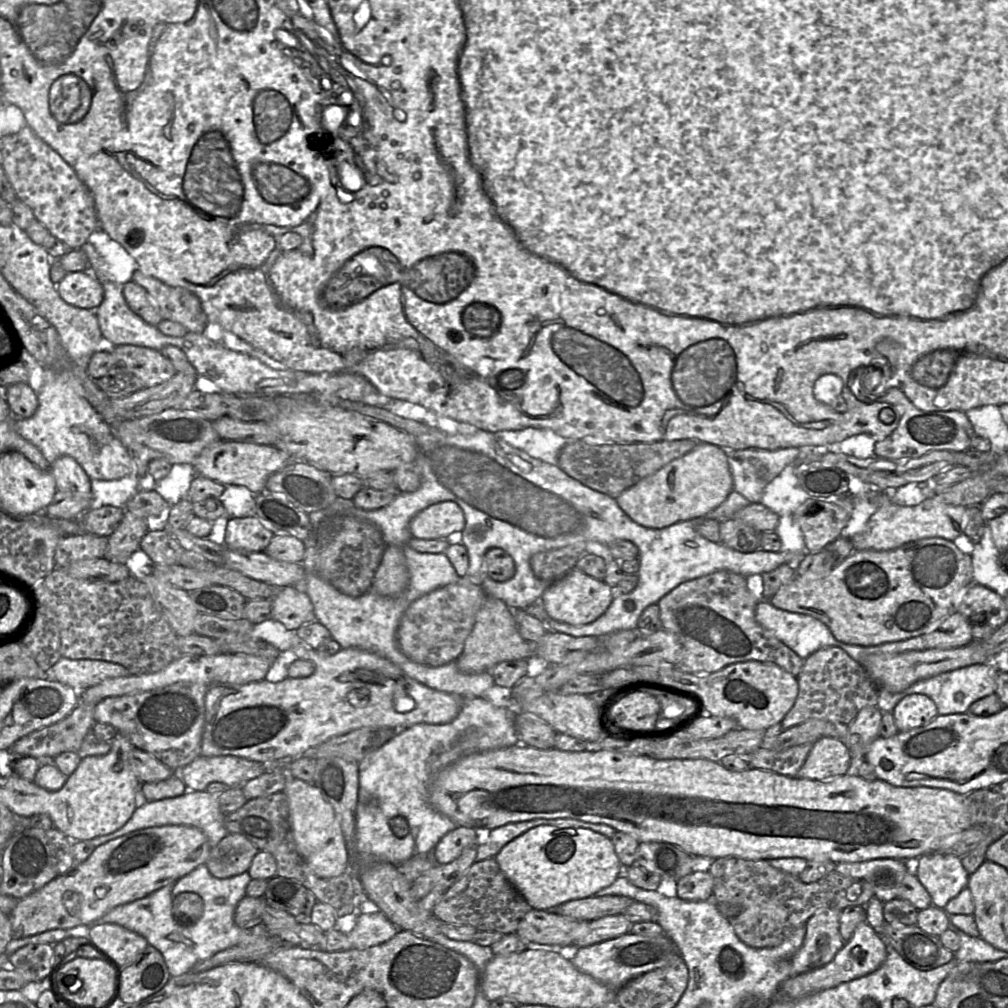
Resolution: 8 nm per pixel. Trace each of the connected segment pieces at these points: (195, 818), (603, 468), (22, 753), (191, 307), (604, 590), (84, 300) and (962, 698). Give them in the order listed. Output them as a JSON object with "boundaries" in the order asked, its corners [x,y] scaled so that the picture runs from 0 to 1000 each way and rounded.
{"boundaries":[[[[186,784],[180,790],[173,792],[165,792],[158,795],[139,795],[137,801],[133,805],[127,815],[107,828],[99,829],[88,834],[93,840],[97,840],[109,833],[127,827],[129,825],[150,820],[159,820],[166,818],[184,818],[191,819],[198,822],[206,832],[209,842],[213,840],[227,826],[223,820],[223,808],[217,801],[217,789],[203,785]]],[[[572,437],[563,440],[556,447],[553,462],[577,480],[612,494],[619,486],[688,446],[690,440],[692,438],[688,437],[668,437],[647,439],[586,441],[578,437]]],[[[77,697],[64,712],[50,720],[33,725],[17,735],[7,744],[15,751],[54,752],[63,746],[75,746],[84,731],[91,727],[95,717],[95,698]]],[[[136,267],[131,279],[141,284],[156,304],[162,317],[182,322],[187,329],[201,330],[205,321],[198,297],[189,289],[171,285]]],[[[570,563],[546,579],[537,595],[547,613],[566,620],[580,620],[594,613],[603,604],[609,591],[610,585],[599,575],[593,575]]],[[[82,269],[66,271],[56,285],[63,300],[76,306],[95,308],[103,297],[100,280]]],[[[987,655],[975,659],[962,661],[938,667],[924,673],[912,675],[898,685],[884,688],[872,683],[870,701],[876,707],[883,707],[893,694],[903,688],[917,688],[926,694],[932,709],[958,707],[964,697],[987,688],[988,685],[989,660]]]]}

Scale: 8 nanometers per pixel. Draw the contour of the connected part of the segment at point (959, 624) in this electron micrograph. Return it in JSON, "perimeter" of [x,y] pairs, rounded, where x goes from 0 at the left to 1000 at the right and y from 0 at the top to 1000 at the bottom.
{"perimeter":[[[946,606],[926,626],[914,631],[919,644],[944,644],[966,636],[965,619],[956,610]]]}

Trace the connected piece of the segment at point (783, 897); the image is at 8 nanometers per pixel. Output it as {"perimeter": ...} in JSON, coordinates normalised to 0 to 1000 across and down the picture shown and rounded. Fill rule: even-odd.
{"perimeter":[[[713,850],[703,854],[702,864],[707,871],[707,894],[710,898],[732,897],[735,904],[726,911],[720,911],[728,921],[730,928],[746,940],[767,940],[773,938],[791,921],[799,919],[802,912],[811,904],[818,901],[836,903],[841,899],[858,899],[867,889],[864,876],[846,870],[836,869],[824,864],[812,874],[796,875],[792,869],[765,859],[762,853],[743,853],[733,850]]]}

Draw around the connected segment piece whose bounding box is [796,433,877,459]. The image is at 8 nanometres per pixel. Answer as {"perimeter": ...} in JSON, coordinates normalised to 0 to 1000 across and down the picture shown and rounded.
{"perimeter":[[[859,430],[851,431],[833,438],[815,442],[790,442],[802,450],[835,449],[852,455],[870,453],[867,448],[869,436]]]}

